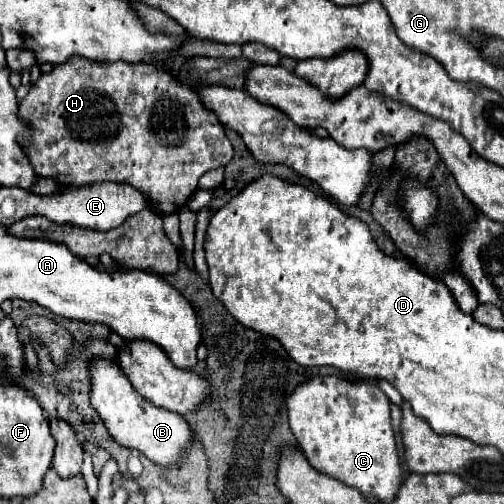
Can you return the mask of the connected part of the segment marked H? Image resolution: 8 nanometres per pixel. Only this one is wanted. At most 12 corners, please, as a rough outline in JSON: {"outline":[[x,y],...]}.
{"outline":[[71,56],[19,116],[39,176],[177,212],[233,146],[167,70]]}

